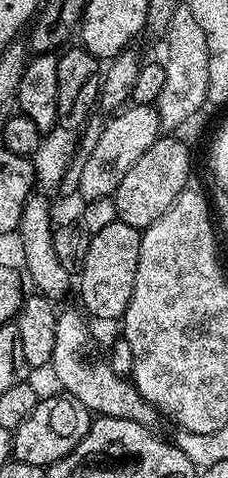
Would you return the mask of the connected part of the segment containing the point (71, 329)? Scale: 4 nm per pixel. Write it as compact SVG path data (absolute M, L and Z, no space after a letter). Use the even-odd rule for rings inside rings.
M63 310L58 313L51 371L53 370L58 382L62 385L60 387L82 401L92 413L107 418L133 419L137 423L152 427L157 411L138 392L132 381L124 375L115 373L108 361L90 362L87 352L89 330L85 321L87 321L86 317L80 311L77 313L73 310Z

